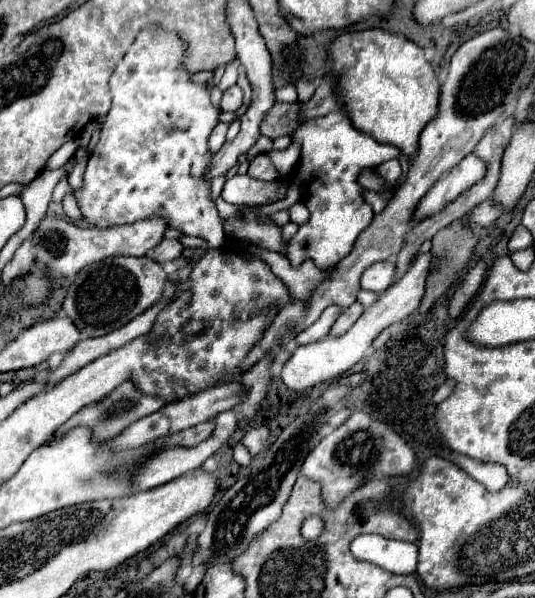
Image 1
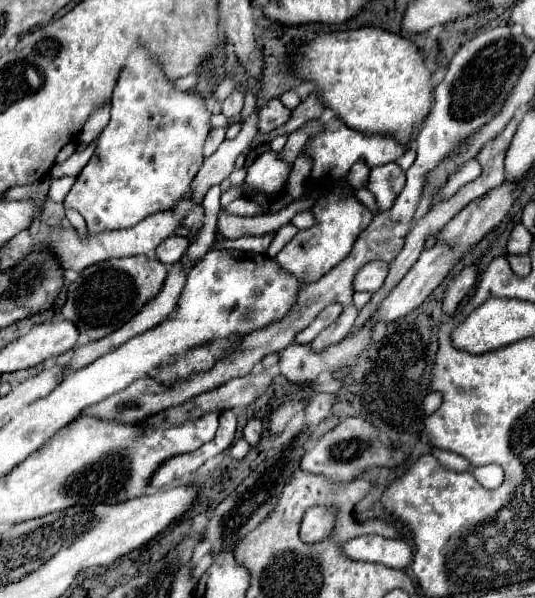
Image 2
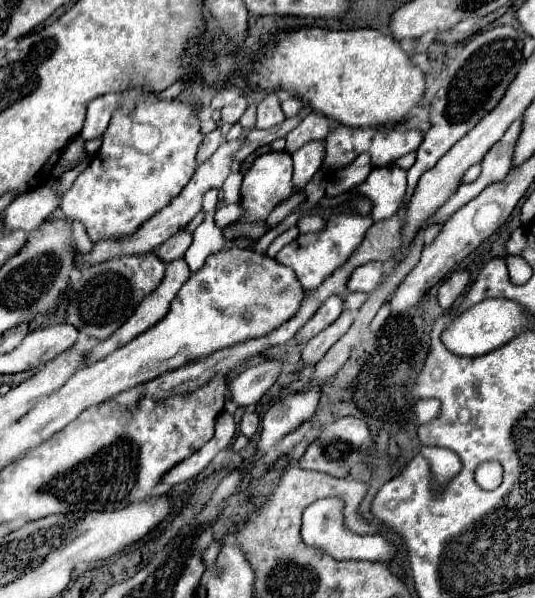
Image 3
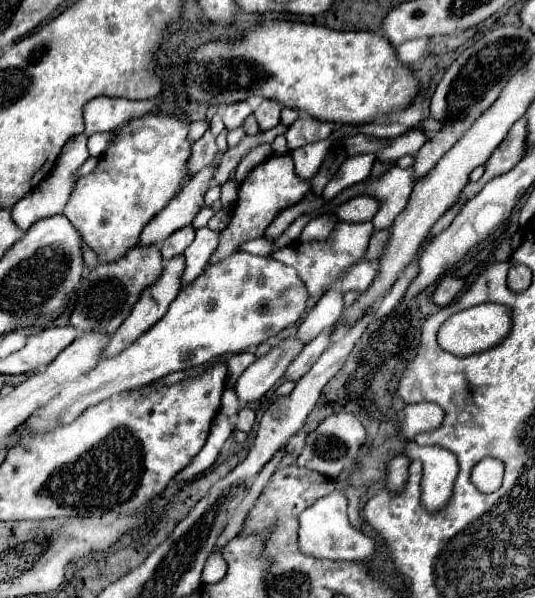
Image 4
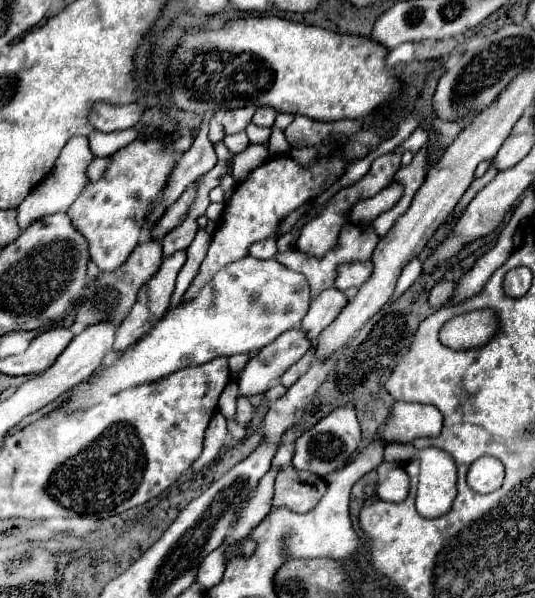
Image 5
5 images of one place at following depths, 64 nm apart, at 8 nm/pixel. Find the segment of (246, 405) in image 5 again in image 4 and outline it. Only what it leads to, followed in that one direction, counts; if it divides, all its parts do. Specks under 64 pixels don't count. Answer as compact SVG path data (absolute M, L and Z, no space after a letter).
M242 406L242 410L238 412L236 428L238 428L238 430L242 430L242 432L246 432L246 434L250 434L250 430L252 430L252 424L254 424L254 418L256 418L254 410L250 410L250 408Z

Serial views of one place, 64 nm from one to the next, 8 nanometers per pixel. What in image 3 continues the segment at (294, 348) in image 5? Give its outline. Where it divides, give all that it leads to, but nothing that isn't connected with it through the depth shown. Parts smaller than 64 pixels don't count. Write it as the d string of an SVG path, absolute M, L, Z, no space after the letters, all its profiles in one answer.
M268 360L264 364L252 366L242 374L238 374L228 384L228 396L238 406L256 404L268 392L268 388L276 382L280 372L282 372L282 364L278 360Z

